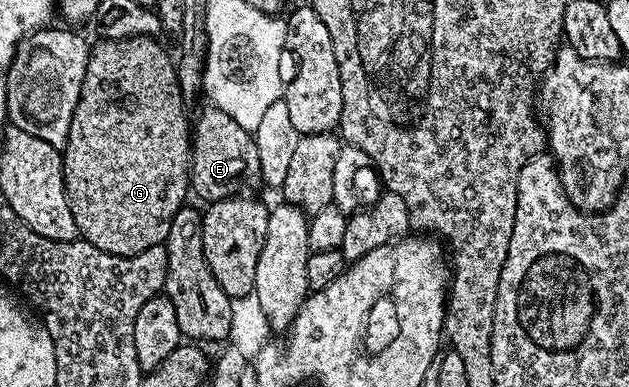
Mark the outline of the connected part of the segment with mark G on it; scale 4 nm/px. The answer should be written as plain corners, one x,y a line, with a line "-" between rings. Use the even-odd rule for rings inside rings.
135,34
132,38
105,38
90,47
89,64
85,68
85,80
81,84
81,96
69,124
69,140
63,145
63,183
67,193
67,203
73,212
73,220
79,229
79,238
110,254
133,256
154,246
162,246
169,236
169,224
173,216
189,198
189,175
191,173
191,131
188,107
183,101
183,93
177,80
176,63
167,55
158,37
146,38

